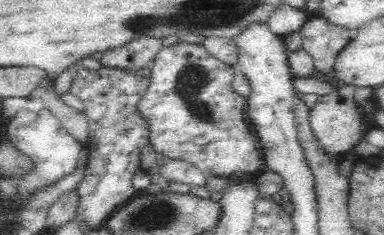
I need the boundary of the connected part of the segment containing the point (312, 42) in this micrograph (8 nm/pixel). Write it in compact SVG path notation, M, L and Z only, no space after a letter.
M325 17L311 19L298 30L302 37L302 48L312 57L316 74L329 73L337 50L350 36L349 30L329 22Z

